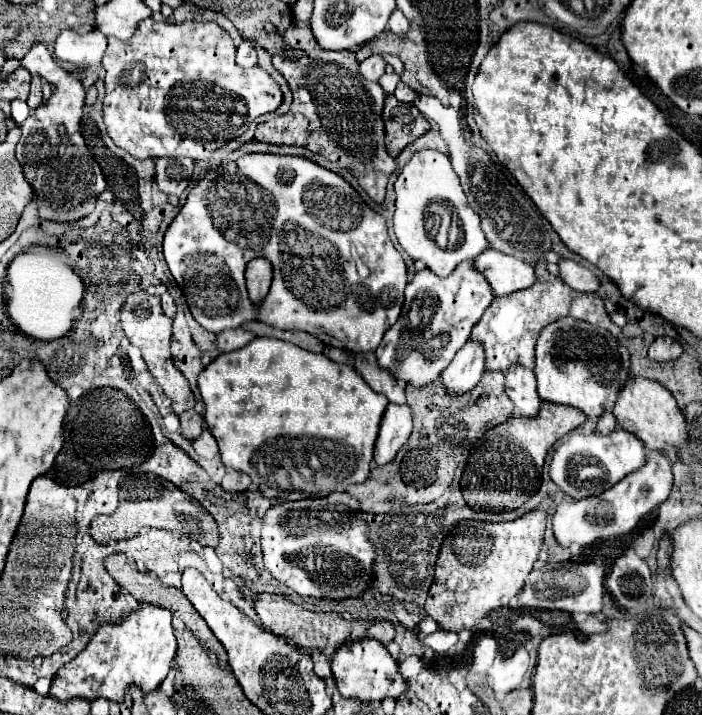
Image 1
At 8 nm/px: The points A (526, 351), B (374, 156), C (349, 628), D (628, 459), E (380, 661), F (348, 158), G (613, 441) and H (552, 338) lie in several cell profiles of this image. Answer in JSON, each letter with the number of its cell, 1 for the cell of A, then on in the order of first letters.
{"A":1,"B":2,"C":3,"D":4,"E":5,"F":2,"G":4,"H":6}

